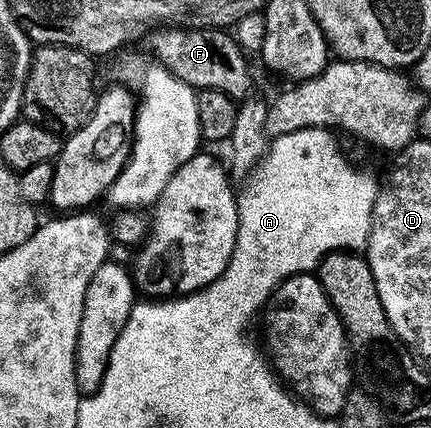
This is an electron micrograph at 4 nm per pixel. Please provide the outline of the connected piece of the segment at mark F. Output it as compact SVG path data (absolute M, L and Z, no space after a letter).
M164 26L151 29L148 35L150 35L150 50L155 54L151 55L156 59L158 65L164 67L168 72L172 72L172 76L176 76L176 80L194 87L195 91L215 90L227 94L235 100L242 100L251 93L250 70L246 67L248 58L238 47L233 33L227 32L225 29L194 30Z

